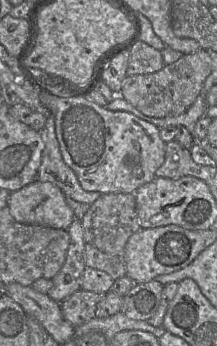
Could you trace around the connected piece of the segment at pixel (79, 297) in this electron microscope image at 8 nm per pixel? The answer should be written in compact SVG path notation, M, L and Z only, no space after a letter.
M79 289L60 303L64 319L75 328L86 323L96 317L97 303L102 297L102 294Z

